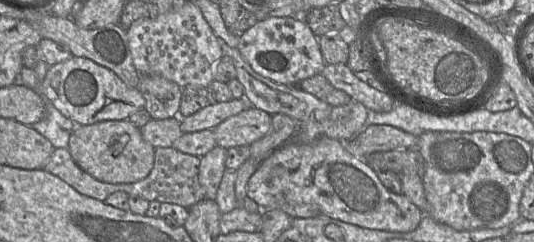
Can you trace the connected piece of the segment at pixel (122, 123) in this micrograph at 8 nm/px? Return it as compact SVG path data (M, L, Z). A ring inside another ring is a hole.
M127 119L77 125L69 137L68 150L83 171L98 181L111 184L144 179L153 167L155 154L155 148L142 138L140 129Z

